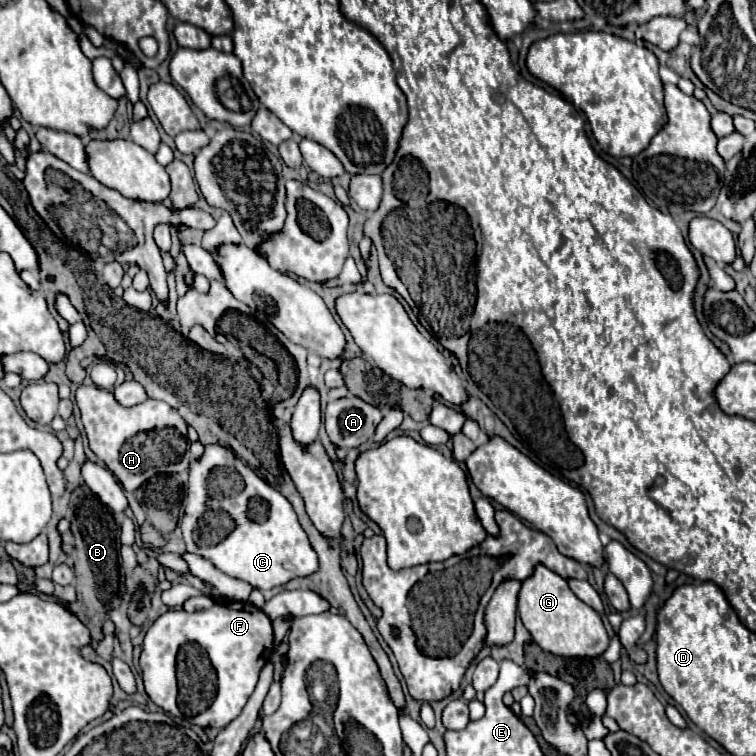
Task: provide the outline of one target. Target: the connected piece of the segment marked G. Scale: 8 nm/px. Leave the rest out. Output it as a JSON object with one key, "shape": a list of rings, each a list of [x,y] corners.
{"shape":[[[537,567],[535,573],[523,581],[517,611],[533,641],[543,651],[563,657],[601,657],[609,647],[611,639],[601,615],[573,595],[567,581],[547,567]]]}

